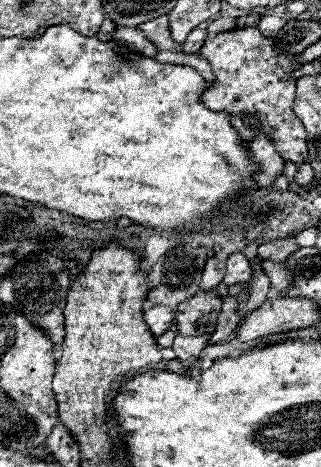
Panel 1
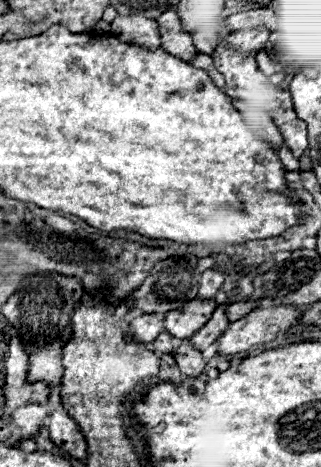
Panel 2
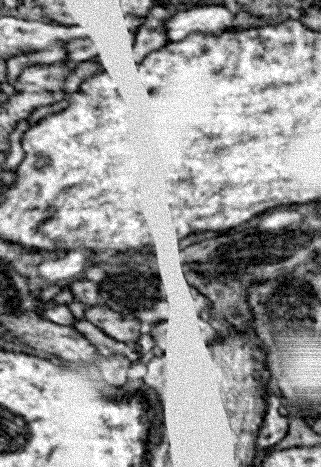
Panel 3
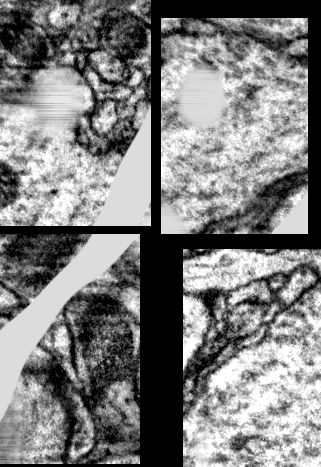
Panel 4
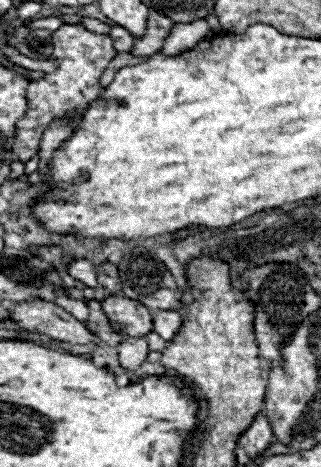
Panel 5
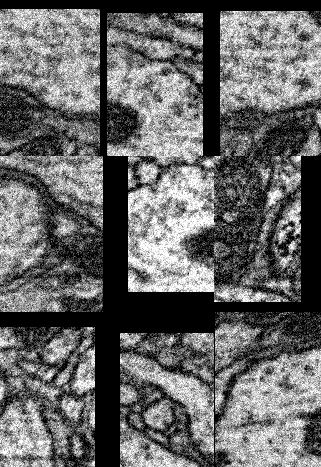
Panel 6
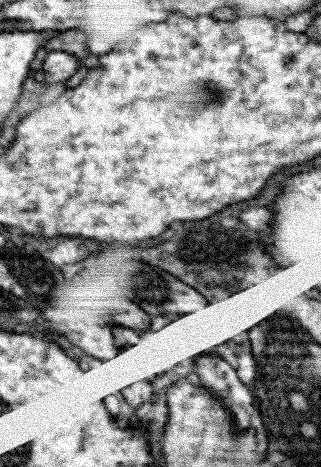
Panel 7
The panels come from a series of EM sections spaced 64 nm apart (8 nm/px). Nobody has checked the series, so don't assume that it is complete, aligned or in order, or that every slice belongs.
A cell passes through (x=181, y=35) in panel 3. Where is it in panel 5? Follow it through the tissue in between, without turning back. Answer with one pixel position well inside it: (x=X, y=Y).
(x=184, y=36)

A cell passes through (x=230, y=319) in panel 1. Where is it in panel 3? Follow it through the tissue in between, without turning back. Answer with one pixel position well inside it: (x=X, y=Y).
(x=109, y=347)

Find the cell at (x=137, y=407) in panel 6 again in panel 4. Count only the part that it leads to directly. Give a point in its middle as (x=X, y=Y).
(x=259, y=291)

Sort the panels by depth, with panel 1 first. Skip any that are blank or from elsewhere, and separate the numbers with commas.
1, 5, 2, 3, 4, 7, 6

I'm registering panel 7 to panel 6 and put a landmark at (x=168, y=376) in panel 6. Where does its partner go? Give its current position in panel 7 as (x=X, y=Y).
(x=47, y=29)

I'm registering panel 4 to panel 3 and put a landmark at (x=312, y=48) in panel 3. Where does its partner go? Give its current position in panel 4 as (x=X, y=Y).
(x=262, y=64)

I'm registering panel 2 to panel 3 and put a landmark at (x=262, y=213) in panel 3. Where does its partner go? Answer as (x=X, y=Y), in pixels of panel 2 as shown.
(x=83, y=218)

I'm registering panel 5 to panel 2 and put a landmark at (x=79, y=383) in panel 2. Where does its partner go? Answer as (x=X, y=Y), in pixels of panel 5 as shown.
(x=241, y=383)

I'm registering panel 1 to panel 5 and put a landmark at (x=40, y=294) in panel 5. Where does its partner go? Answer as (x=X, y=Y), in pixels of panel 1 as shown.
(x=280, y=294)

